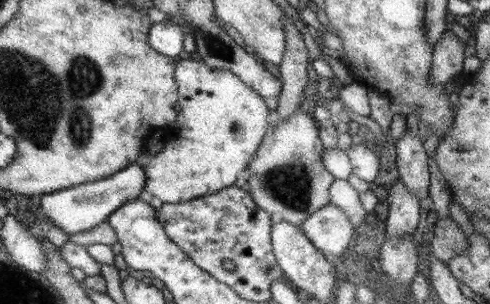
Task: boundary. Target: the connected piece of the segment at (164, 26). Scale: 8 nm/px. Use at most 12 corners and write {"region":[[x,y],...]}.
{"region":[[164,19],[148,28],[148,45],[171,59],[182,52],[182,27]]}

